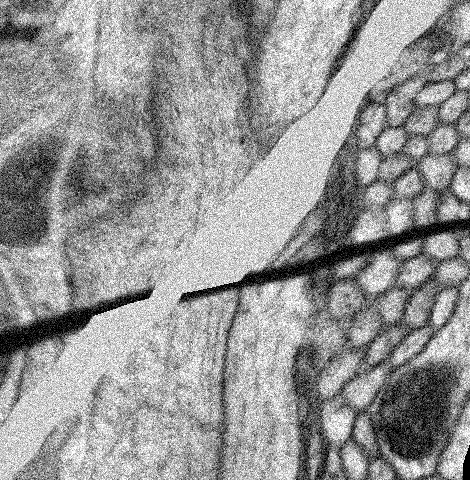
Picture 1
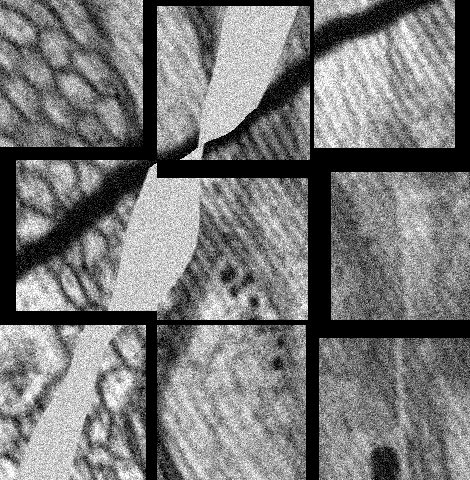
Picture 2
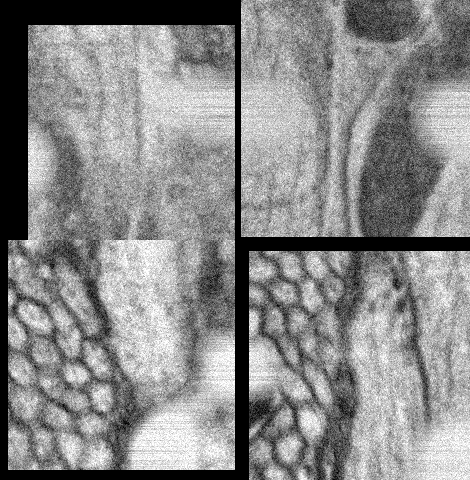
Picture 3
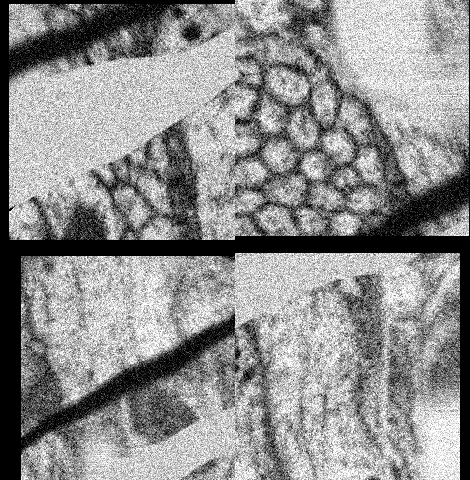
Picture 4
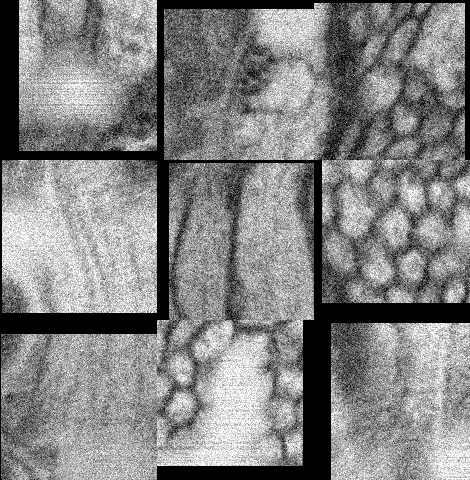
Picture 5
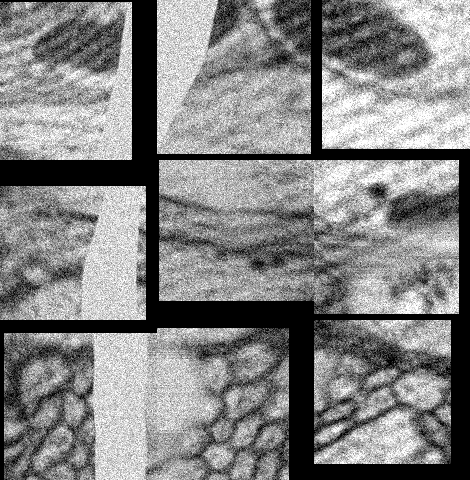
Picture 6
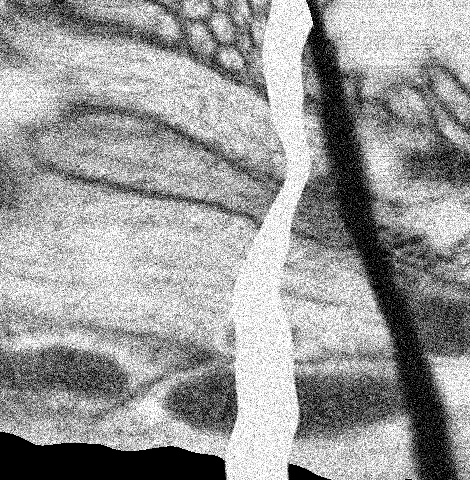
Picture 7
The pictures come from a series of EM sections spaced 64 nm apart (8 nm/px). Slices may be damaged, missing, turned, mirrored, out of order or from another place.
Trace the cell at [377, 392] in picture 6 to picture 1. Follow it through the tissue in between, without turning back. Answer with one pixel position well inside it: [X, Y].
[359, 391]

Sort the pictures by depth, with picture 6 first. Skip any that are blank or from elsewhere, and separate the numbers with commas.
6, 7, 5, 2, 4, 3, 1

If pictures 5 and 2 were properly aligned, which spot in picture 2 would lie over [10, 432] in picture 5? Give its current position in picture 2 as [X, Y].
[465, 177]

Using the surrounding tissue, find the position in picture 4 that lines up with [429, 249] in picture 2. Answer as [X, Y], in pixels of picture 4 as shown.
[414, 312]

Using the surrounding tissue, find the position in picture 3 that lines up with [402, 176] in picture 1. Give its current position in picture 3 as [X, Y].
[60, 406]

